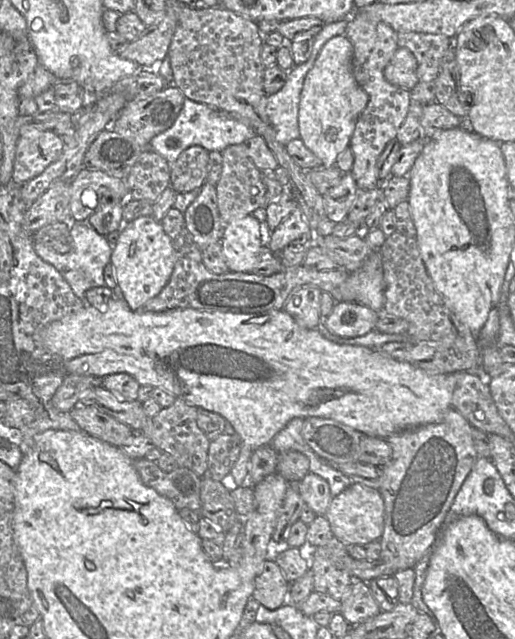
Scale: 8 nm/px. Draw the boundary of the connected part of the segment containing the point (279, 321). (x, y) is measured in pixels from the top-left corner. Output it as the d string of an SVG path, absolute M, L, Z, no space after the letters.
M113 296L108 301L108 309L106 312L99 311L86 299L83 300L83 304L84 307L80 310L42 327L35 334L35 340L39 341L41 346L44 346L52 353L62 357L68 374L104 377L114 373L128 373L132 375L140 385L151 385L154 388L160 387L173 394L176 398L183 399L190 405L221 415L232 425L242 440L240 455L234 463L228 477L228 484L230 486L240 487L248 483L249 461L254 451L262 446L269 445L276 434L293 418L305 419L308 417L320 417L333 419L362 433L363 436L386 439L393 434L407 429L426 424L439 423L444 419L447 410L453 408L452 396L456 384L455 375L453 373L432 375L423 369L413 366L407 361L400 361L389 357L379 349L333 342L325 338L318 329L308 329L299 325L294 318L283 309L271 309L259 313L202 311L193 308L175 308L163 312L149 312L144 309L133 311L122 298L116 296Z

